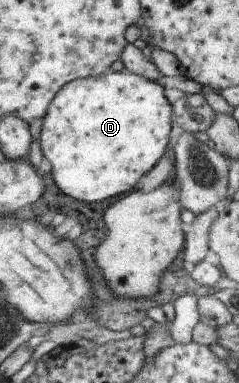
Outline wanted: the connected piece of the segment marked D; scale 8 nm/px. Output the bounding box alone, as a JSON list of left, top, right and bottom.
[38,70,176,203]

